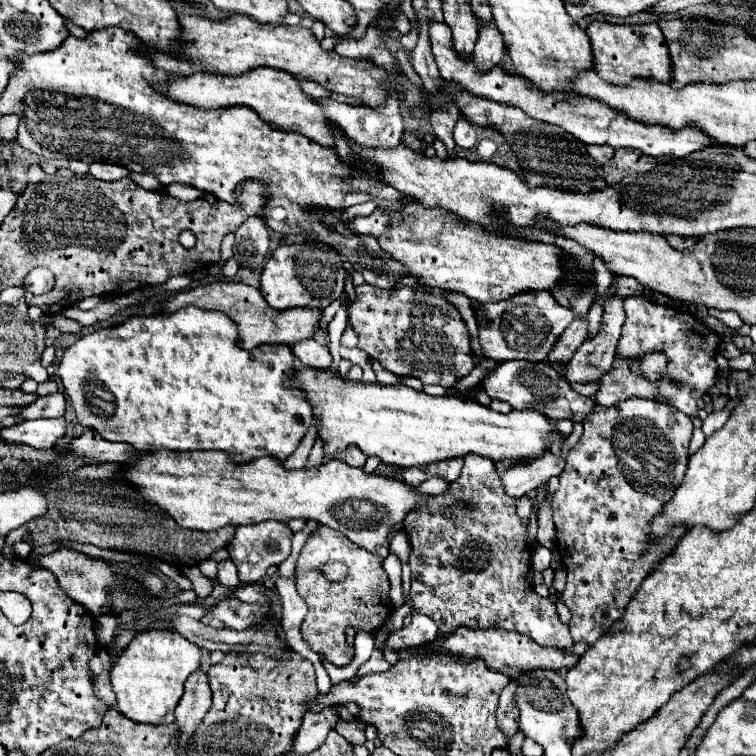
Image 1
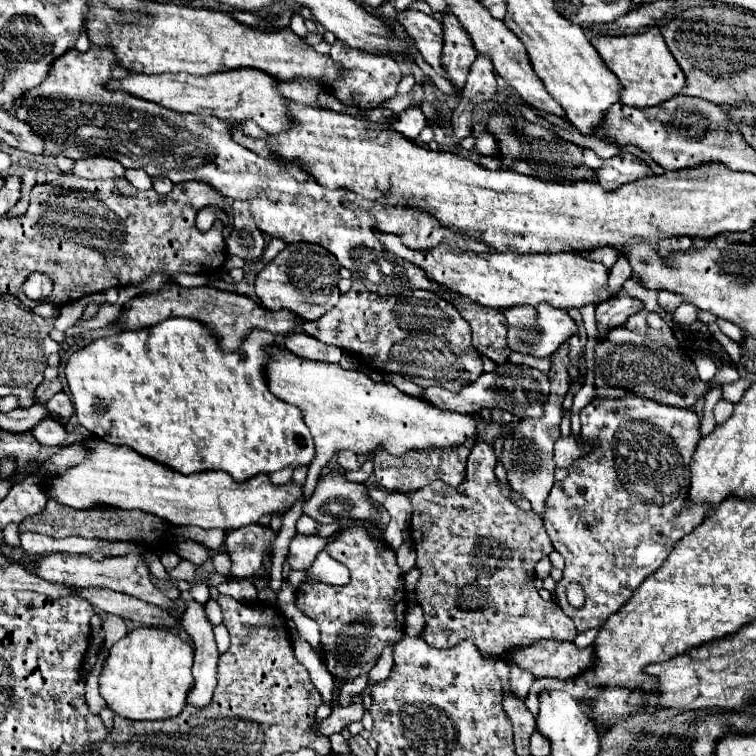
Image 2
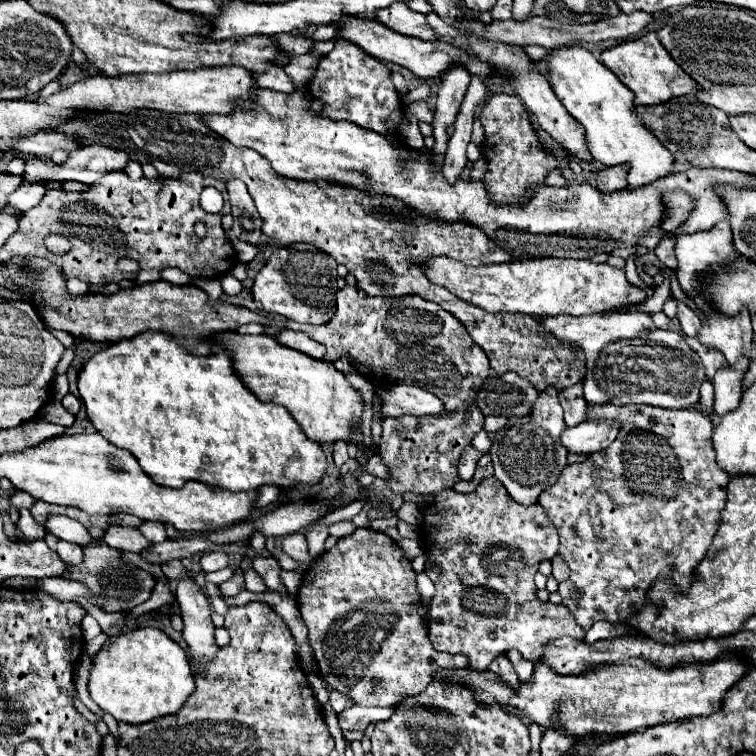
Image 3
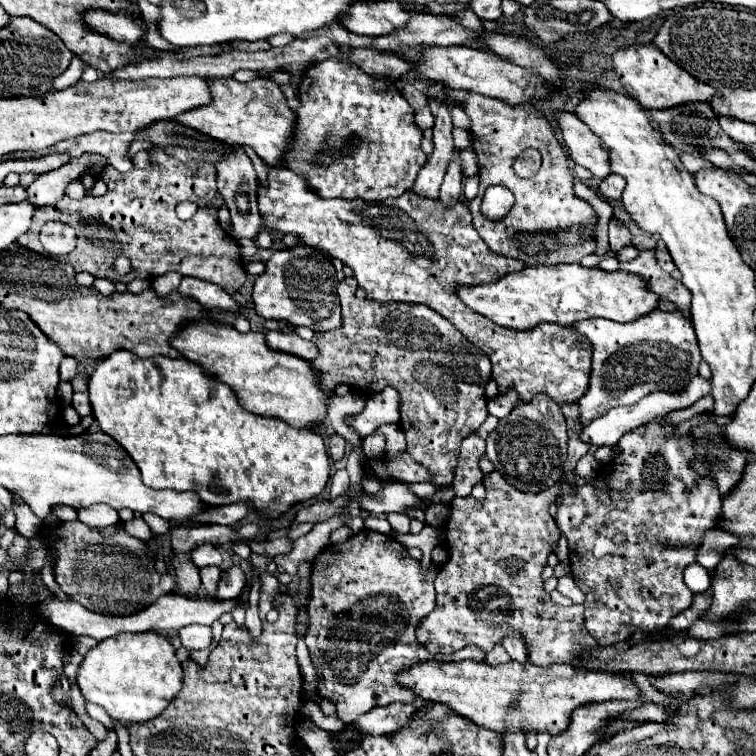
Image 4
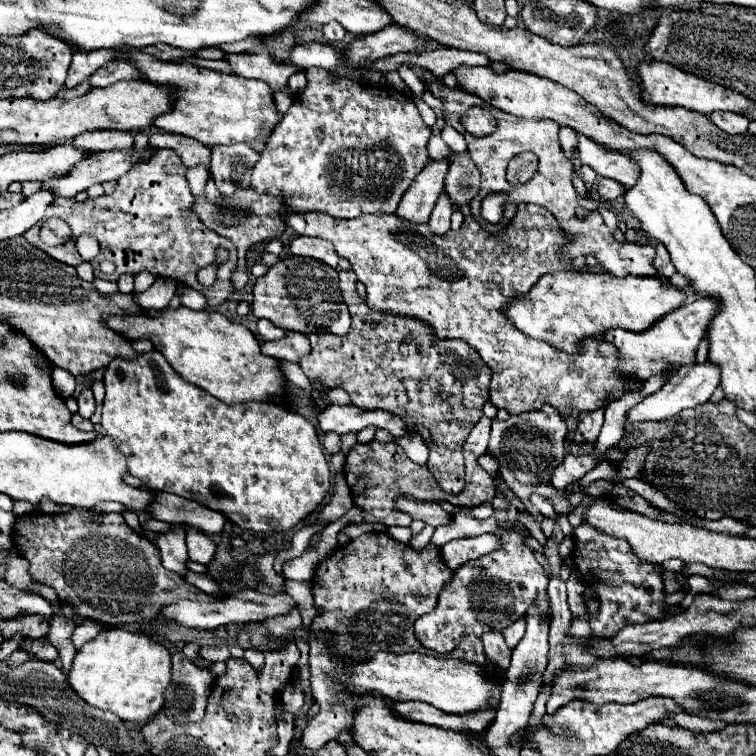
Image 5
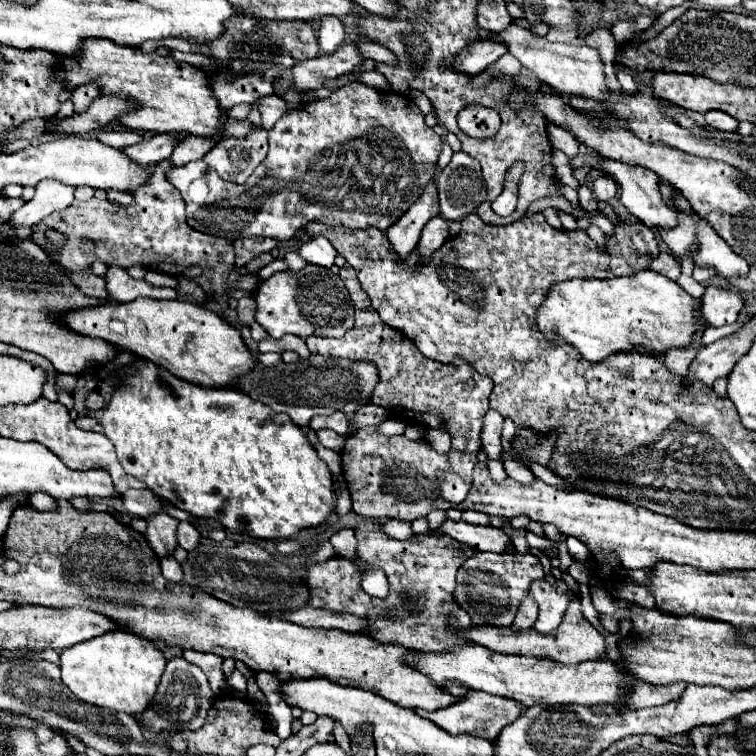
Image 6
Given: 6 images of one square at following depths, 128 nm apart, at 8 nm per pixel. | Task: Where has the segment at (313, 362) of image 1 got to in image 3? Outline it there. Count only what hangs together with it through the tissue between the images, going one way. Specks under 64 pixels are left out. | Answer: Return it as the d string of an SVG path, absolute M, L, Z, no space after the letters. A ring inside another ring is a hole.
M282 330L276 340L282 344L282 346L288 346L288 348L294 348L298 352L304 352L312 358L324 358L326 356L326 348L324 344L312 340L308 334L304 332L294 332L294 330Z

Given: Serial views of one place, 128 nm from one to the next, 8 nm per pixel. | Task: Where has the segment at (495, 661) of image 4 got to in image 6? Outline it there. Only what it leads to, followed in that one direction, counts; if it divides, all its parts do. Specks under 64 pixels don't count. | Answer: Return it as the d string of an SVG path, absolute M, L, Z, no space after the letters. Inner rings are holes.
M564 574L564 582L568 584L568 590L572 592L568 610L564 614L564 620L552 636L540 636L536 632L516 632L512 626L508 628L496 628L496 626L472 626L468 632L468 640L474 640L476 644L500 652L500 654L524 654L524 656L536 656L536 658L550 658L560 664L580 664L586 660L600 660L606 658L606 638L586 620L582 614L582 596L580 596L580 584L570 576Z

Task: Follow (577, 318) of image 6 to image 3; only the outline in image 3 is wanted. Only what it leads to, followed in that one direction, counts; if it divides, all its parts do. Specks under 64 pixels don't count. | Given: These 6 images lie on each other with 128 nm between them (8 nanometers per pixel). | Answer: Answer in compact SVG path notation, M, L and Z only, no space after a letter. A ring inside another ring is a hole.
M434 256L422 266L428 280L448 288L454 296L486 310L486 312L520 312L530 316L556 316L556 314L598 314L608 308L622 308L638 304L646 296L638 286L632 286L624 270L592 260L570 258L536 258L536 260L510 260L502 264L466 266L448 256Z

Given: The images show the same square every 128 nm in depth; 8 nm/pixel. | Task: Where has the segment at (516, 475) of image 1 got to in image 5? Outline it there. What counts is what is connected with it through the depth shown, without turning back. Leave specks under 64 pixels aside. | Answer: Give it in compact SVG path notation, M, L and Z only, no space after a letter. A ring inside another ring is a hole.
M694 364L692 368L680 368L668 384L664 384L658 392L646 396L642 402L638 402L634 408L626 414L626 424L640 424L640 422L660 422L666 418L672 418L680 414L684 408L696 408L712 396L720 382L720 372L716 372L714 364Z

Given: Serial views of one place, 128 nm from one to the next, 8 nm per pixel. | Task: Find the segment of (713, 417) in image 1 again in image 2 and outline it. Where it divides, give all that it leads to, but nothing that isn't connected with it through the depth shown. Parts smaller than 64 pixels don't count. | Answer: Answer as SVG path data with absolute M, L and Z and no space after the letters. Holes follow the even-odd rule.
M720 400L714 406L714 420L716 420L716 424L724 424L732 416L732 410L734 410L734 404L730 404L726 400Z

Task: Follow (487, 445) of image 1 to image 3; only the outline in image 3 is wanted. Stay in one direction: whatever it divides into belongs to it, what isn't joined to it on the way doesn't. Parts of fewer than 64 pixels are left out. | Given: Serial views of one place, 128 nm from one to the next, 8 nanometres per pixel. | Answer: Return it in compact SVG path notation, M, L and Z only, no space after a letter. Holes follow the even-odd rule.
M228 332L228 336L224 336L224 348L234 354L234 368L248 388L264 402L286 406L306 436L316 444L324 446L336 440L350 442L350 434L360 428L364 400L360 392L352 388L348 376L336 370L334 364L304 356L266 334L240 336L238 332Z

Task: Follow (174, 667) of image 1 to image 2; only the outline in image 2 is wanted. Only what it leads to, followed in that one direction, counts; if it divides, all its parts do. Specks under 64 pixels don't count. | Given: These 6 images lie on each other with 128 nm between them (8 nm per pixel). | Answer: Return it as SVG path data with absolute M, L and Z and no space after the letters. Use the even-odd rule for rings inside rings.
M134 628L132 632L128 632L122 640L118 640L112 650L110 656L106 660L106 666L100 674L100 694L106 700L106 704L114 710L114 714L124 716L128 720L168 720L174 718L182 712L184 704L184 696L188 692L188 688L192 686L192 660L194 660L194 648L184 642L180 636L176 636L170 630L164 628Z

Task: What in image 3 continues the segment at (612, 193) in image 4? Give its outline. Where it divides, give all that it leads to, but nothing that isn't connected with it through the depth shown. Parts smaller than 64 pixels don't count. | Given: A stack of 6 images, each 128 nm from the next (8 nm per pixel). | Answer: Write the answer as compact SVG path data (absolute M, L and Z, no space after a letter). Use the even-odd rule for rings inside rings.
M618 164L618 166L608 166L608 168L602 168L598 174L596 174L596 184L598 184L598 190L604 192L604 194L610 194L610 192L616 192L616 190L624 190L628 186L628 164Z

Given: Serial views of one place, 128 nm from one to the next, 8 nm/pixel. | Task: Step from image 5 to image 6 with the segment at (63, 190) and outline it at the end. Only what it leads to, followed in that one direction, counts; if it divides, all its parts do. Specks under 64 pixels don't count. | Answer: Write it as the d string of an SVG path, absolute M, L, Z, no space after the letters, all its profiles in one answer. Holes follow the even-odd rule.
M154 134L152 140L146 140L146 142L128 146L122 152L130 160L136 160L136 164L150 166L150 164L156 164L156 162L160 162L164 158L170 158L172 148L174 148L176 140L180 140L180 138L184 138L184 136L176 136L176 134Z

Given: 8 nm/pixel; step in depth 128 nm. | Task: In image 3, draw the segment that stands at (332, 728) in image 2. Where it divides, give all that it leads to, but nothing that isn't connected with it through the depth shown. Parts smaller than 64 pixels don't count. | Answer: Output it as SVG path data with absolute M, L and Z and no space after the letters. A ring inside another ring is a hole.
M354 704L352 708L346 708L344 712L338 714L340 720L340 728L344 730L366 730L366 726L370 722L382 722L388 720L392 714L392 708L372 708L372 706L362 706L362 704Z

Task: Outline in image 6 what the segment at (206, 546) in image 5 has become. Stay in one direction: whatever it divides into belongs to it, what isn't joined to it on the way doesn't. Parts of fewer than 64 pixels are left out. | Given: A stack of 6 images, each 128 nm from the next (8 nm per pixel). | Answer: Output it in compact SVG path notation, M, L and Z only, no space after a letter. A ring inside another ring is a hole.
M180 522L180 528L178 528L178 544L184 550L192 550L192 548L198 546L198 542L200 542L198 530L190 522Z

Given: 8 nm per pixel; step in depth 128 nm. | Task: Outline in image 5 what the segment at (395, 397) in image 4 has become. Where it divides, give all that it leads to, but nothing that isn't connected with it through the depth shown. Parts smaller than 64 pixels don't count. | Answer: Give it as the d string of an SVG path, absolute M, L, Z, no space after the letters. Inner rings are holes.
M332 404L318 416L318 422L324 432L336 432L340 436L348 432L360 432L364 428L388 430L397 438L408 434L405 424L396 414L390 414L386 410L362 410L354 404L348 406Z

